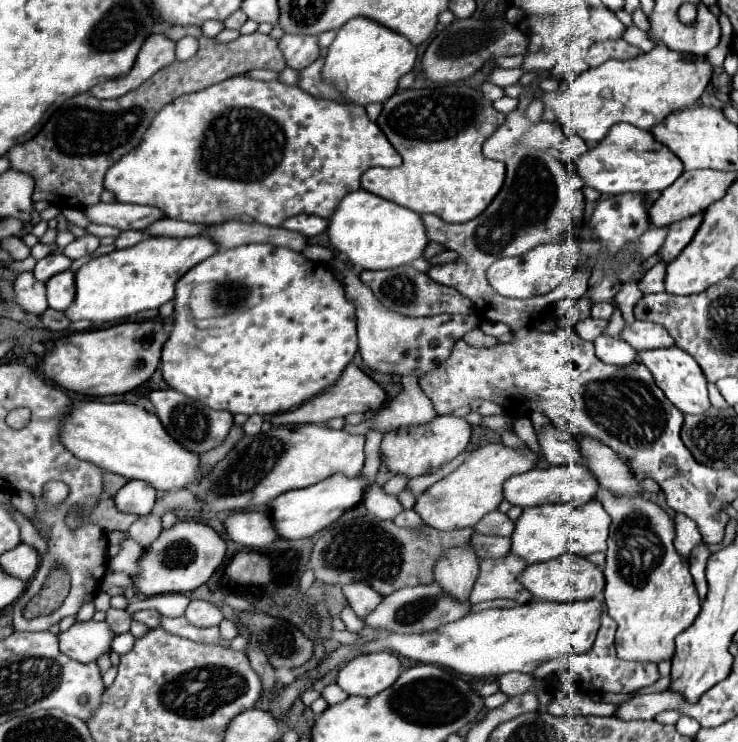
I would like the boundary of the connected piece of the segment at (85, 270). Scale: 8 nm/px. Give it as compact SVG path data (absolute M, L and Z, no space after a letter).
M148 236L140 244L114 250L110 254L92 258L76 272L76 300L64 312L72 322L92 320L96 324L128 318L142 310L160 308L174 298L174 284L184 272L210 258L220 248L208 236L168 238Z

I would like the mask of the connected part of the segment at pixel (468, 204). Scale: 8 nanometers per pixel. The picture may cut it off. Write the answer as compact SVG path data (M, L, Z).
M448 84L432 90L398 90L384 102L378 126L390 144L398 148L404 162L398 168L366 170L360 186L418 214L436 214L444 222L468 222L502 188L504 164L484 158L482 144L504 118L502 112L492 108L490 100L468 86Z

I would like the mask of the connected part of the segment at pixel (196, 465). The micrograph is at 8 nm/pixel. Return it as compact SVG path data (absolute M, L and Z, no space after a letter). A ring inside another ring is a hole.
M80 402L74 404L74 410L68 414L62 430L62 440L68 450L80 460L88 460L100 466L106 472L116 472L128 480L144 480L158 492L174 492L188 488L204 474L208 474L208 466L200 464L200 456L184 450L174 438L160 426L160 420L138 408L136 404L126 402Z

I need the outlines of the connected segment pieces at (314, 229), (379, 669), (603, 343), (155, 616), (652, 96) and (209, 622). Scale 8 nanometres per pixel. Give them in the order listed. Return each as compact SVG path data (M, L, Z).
M300 214L300 216L292 216L292 218L284 220L282 226L286 230L296 230L304 236L316 236L328 228L328 220L320 218L320 216L312 216L312 214Z
M392 652L360 654L338 672L338 686L356 696L376 696L400 676L400 660Z
M598 336L594 340L594 346L596 346L596 356L606 364L628 366L636 360L632 346L628 346L626 342L618 342L616 338L610 336Z
M142 610L142 612L134 612L132 614L136 620L144 622L148 628L158 628L160 626L160 612L158 610Z
M656 46L652 52L640 54L638 58L608 60L606 64L602 64L598 68L590 68L590 70L582 72L564 92L560 92L554 98L552 110L556 114L556 122L562 126L562 130L566 134L580 136L584 142L600 142L606 136L608 128L618 122L628 122L632 126L648 130L656 122L662 122L670 112L684 110L692 104L696 104L698 98L702 96L704 88L708 86L710 76L712 76L712 66L708 62L690 60L690 58L682 56L680 52L666 50L664 46Z
M192 600L186 608L186 618L194 624L194 626L218 626L220 620L224 618L222 610L218 606L214 606L212 602L206 600Z

